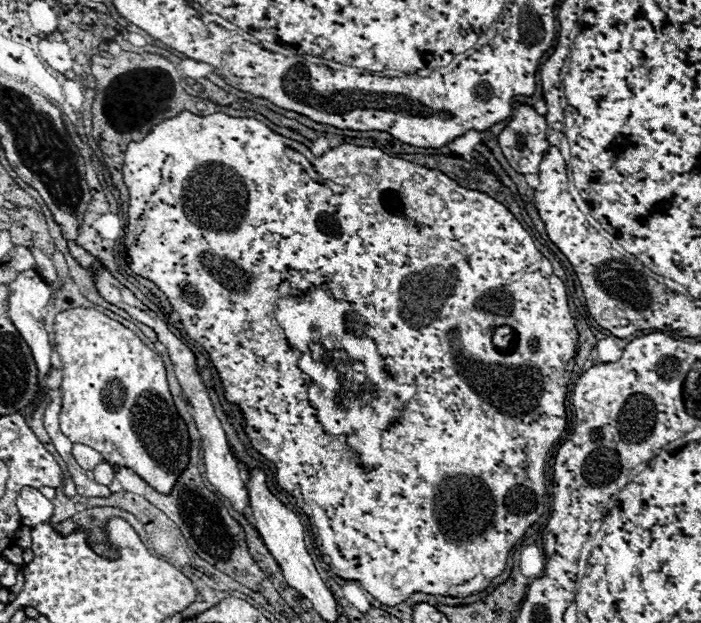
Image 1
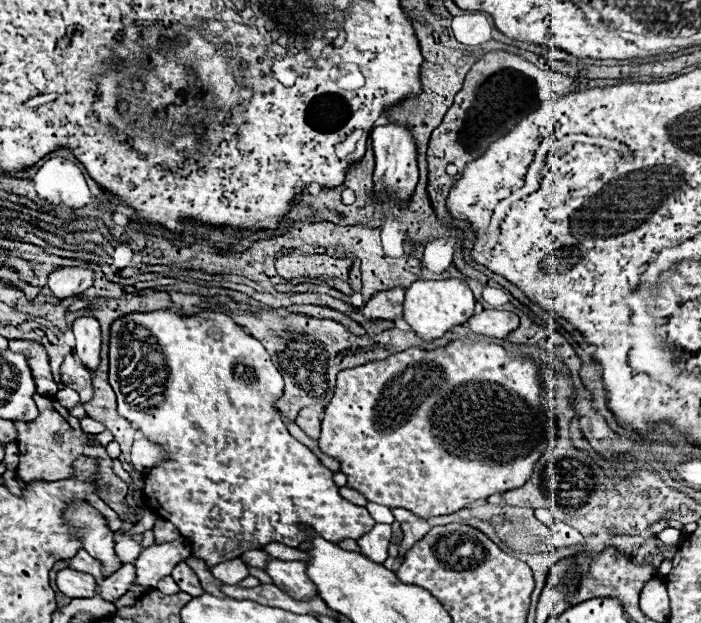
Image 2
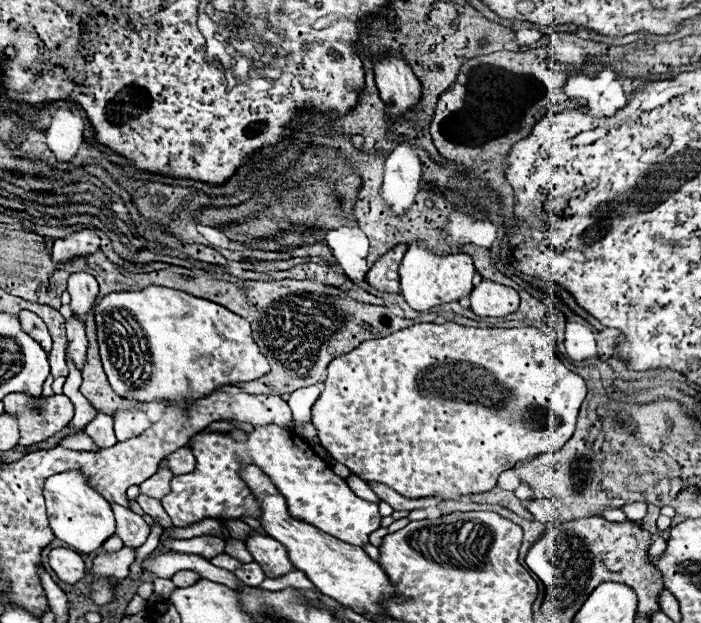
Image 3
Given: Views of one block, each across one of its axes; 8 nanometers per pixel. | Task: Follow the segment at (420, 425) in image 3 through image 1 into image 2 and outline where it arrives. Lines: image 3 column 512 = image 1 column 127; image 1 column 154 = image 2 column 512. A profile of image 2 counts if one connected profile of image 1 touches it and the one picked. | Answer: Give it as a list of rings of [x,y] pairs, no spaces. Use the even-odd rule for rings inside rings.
[[[462,340],[462,342],[450,342],[444,348],[436,350],[420,350],[420,348],[408,348],[404,352],[398,352],[390,356],[388,360],[362,364],[352,370],[344,370],[338,374],[336,380],[336,392],[328,408],[324,410],[322,420],[322,432],[320,432],[320,450],[328,454],[330,458],[336,458],[340,462],[340,472],[348,476],[346,486],[364,494],[368,502],[376,502],[388,508],[406,508],[412,514],[420,518],[434,518],[434,516],[446,516],[454,514],[462,508],[466,508],[470,502],[486,500],[492,494],[506,492],[510,488],[520,488],[524,480],[534,470],[536,460],[544,456],[544,452],[550,448],[550,444],[556,440],[552,420],[546,416],[546,410],[542,406],[542,390],[538,382],[538,364],[530,358],[524,358],[516,352],[508,352],[498,344],[484,344],[474,340]]]

